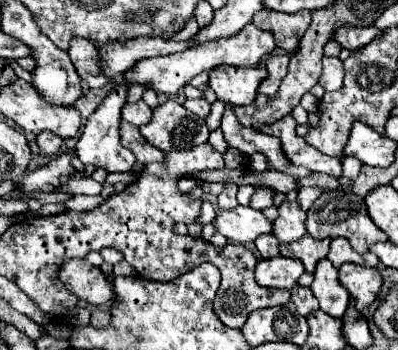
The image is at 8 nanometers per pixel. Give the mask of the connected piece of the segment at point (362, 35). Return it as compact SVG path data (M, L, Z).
M341 27L341 29L335 33L335 41L337 41L343 49L357 51L357 49L365 47L367 43L371 43L373 39L377 39L379 35L381 35L381 31L379 31L377 27L353 27L353 29Z

